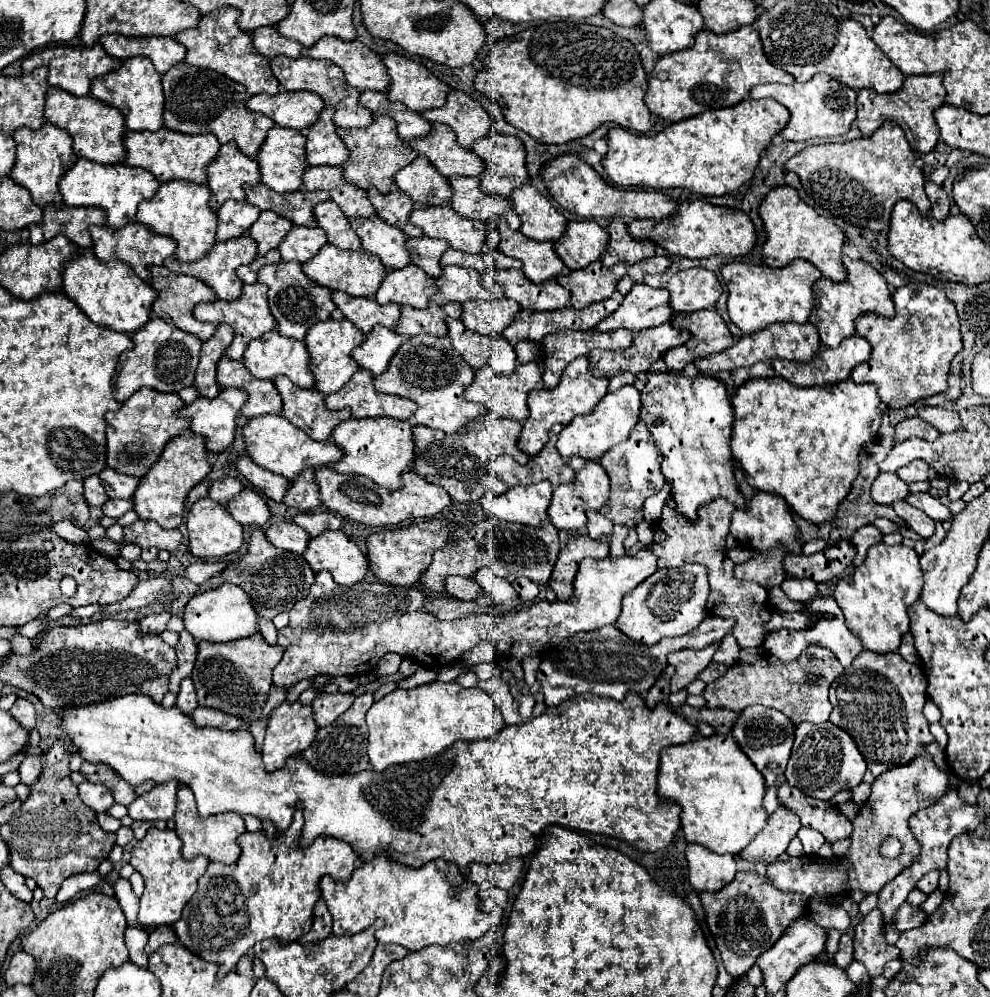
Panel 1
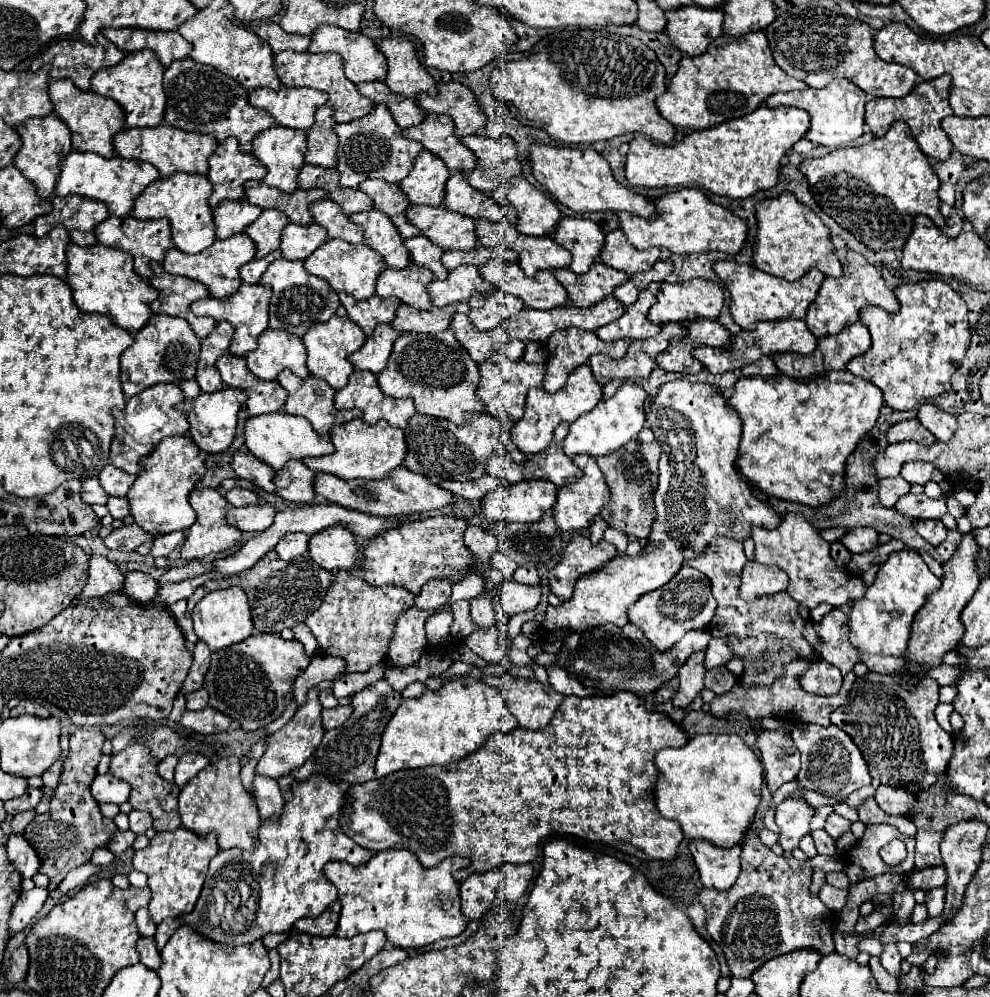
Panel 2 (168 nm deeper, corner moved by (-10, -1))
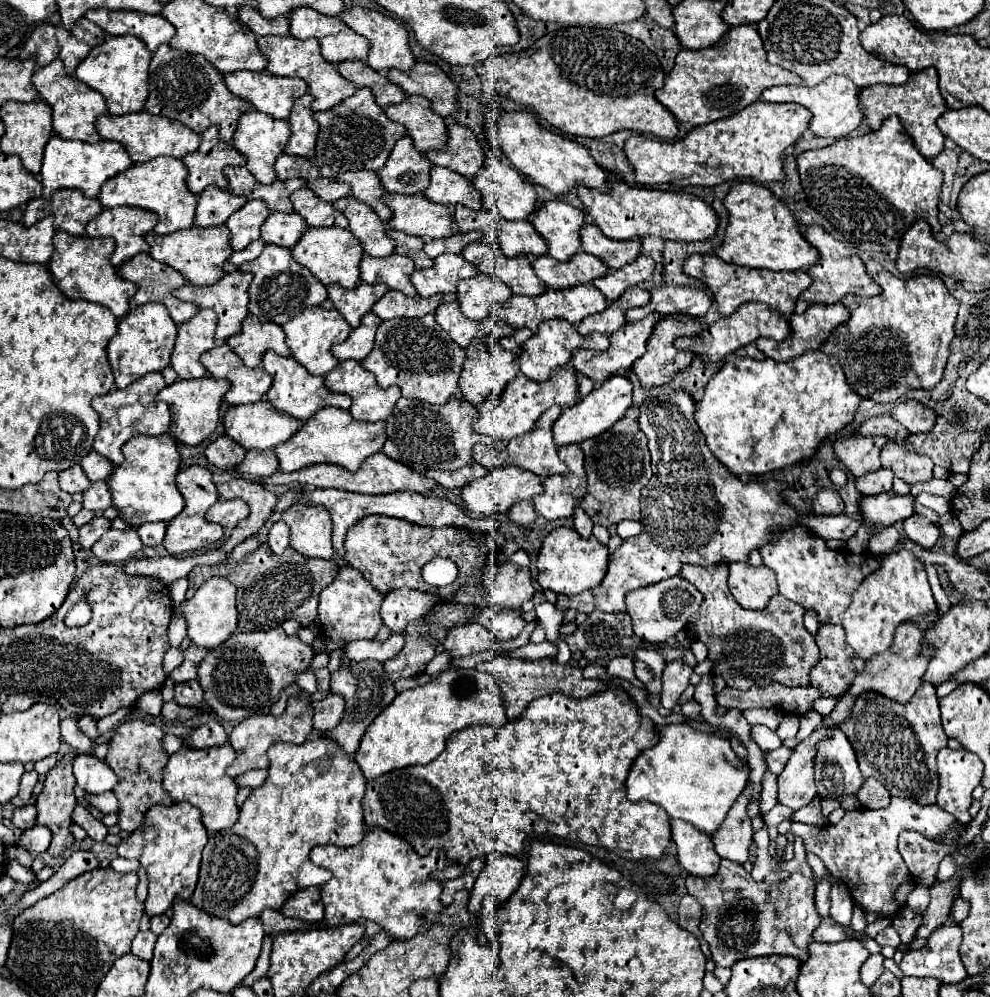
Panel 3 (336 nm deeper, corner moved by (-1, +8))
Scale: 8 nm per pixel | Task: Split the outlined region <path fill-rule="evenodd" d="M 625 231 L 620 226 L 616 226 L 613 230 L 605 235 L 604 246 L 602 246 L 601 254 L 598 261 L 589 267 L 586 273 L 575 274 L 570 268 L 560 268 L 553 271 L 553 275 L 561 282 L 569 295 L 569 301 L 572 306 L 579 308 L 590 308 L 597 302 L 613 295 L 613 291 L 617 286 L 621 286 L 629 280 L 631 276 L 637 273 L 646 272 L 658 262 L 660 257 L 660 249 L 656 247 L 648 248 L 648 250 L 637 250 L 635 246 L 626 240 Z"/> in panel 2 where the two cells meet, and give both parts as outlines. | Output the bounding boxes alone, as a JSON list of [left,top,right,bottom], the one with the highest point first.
[[598,226,660,277],[553,260,630,308]]

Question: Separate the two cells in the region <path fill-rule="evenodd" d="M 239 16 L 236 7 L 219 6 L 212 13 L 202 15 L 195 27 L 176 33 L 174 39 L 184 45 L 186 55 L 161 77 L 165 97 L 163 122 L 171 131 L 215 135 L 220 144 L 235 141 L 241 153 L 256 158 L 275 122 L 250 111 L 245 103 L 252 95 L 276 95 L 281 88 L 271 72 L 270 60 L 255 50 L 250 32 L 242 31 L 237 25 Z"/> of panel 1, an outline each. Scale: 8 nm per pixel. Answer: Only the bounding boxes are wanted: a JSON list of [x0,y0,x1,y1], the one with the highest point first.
[[174,6,280,96],[161,60,275,158]]

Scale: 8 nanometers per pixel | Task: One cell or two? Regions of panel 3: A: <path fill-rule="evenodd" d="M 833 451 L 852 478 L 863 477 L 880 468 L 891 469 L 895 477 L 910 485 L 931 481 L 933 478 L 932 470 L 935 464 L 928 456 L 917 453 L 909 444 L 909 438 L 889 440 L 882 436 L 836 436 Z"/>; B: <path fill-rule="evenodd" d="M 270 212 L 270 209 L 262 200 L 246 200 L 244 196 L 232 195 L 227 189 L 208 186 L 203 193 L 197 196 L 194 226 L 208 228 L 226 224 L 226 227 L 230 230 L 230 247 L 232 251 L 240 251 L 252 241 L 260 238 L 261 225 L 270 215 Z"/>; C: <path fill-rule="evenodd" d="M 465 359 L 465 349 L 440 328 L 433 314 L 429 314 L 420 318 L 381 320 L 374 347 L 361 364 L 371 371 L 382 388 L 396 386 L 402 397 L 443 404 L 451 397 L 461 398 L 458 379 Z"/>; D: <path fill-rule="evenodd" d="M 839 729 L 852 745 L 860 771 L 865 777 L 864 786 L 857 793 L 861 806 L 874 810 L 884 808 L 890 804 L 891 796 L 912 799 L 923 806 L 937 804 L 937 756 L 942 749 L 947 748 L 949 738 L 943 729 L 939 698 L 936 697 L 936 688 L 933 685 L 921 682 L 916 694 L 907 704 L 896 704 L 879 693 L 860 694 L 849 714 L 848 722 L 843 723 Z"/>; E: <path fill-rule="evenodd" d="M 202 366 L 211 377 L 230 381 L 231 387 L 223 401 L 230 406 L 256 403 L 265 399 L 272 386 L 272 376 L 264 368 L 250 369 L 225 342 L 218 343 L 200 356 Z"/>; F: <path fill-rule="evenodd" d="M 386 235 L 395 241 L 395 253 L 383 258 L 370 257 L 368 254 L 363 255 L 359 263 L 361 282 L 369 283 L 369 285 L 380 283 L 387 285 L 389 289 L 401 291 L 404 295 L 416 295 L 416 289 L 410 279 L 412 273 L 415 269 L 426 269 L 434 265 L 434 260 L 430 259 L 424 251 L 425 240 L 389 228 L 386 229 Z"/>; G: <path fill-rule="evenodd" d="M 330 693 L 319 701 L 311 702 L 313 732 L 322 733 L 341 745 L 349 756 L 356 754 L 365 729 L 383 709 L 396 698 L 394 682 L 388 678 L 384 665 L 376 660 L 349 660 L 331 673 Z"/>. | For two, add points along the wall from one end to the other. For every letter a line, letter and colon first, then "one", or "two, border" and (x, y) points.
A: two, border (888, 439), (879, 452), (879, 461), (882, 467)
B: two, border (247, 200), (235, 211), (225, 223)
C: one
D: two, border (865, 778), (874, 777), (889, 792), (890, 796)
E: one
F: two, border (395, 252), (405, 254), (414, 263), (415, 268)
G: two, border (330, 692), (335, 692), (344, 699), (344, 709), (338, 724), (323, 733)

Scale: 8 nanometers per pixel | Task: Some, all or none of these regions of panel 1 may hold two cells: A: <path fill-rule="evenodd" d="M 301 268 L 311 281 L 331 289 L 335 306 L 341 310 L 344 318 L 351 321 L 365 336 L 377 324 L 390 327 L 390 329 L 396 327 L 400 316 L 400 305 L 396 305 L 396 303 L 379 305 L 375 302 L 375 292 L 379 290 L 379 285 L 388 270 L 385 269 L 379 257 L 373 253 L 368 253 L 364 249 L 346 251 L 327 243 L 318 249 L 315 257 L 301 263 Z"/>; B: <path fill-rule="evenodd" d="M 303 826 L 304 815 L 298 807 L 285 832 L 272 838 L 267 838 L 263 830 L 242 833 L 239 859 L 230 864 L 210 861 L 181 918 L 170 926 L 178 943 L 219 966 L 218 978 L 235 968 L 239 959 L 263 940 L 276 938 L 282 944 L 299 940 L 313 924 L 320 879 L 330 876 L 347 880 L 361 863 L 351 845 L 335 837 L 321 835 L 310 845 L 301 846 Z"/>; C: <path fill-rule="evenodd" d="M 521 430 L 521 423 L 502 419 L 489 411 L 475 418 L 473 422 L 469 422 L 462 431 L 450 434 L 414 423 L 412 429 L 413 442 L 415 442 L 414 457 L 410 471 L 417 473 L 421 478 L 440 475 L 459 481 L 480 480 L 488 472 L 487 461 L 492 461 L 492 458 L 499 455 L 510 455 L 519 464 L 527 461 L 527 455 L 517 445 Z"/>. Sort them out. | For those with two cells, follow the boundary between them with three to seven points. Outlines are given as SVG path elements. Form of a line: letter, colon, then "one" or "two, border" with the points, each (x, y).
A: two, border (332, 291), (340, 290), (351, 296), (369, 296), (373, 298)
B: one
C: one

